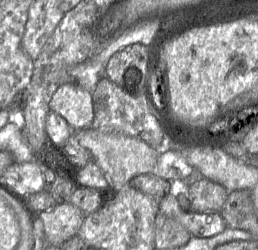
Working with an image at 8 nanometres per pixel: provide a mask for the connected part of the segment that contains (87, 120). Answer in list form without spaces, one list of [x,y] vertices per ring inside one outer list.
[[[65,83],[52,96],[49,109],[62,116],[73,130],[89,128],[94,119],[93,94],[78,84]]]

